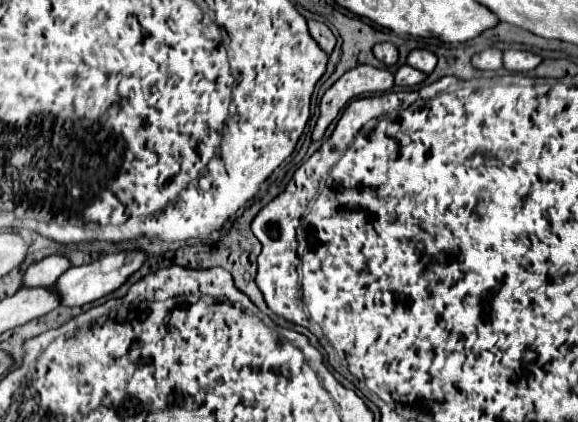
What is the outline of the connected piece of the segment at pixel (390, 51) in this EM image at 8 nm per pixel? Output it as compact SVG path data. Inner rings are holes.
M384 42L384 44L376 44L376 46L374 46L374 56L376 56L380 62L384 62L386 66L392 66L392 64L396 64L396 60L398 60L398 50L396 50L394 44Z

